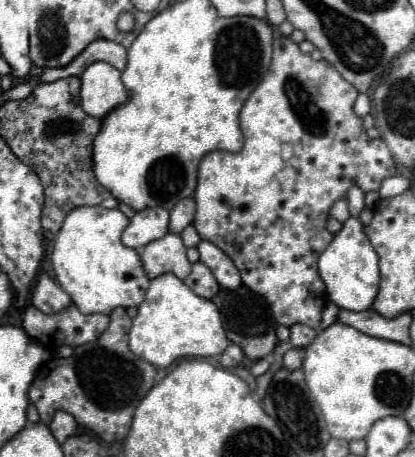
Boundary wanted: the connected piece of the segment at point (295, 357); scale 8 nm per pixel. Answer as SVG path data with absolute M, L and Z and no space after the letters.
M290 349L290 351L284 355L284 367L290 369L290 371L294 371L294 369L298 369L300 365L302 365L302 359L300 359L298 349Z

